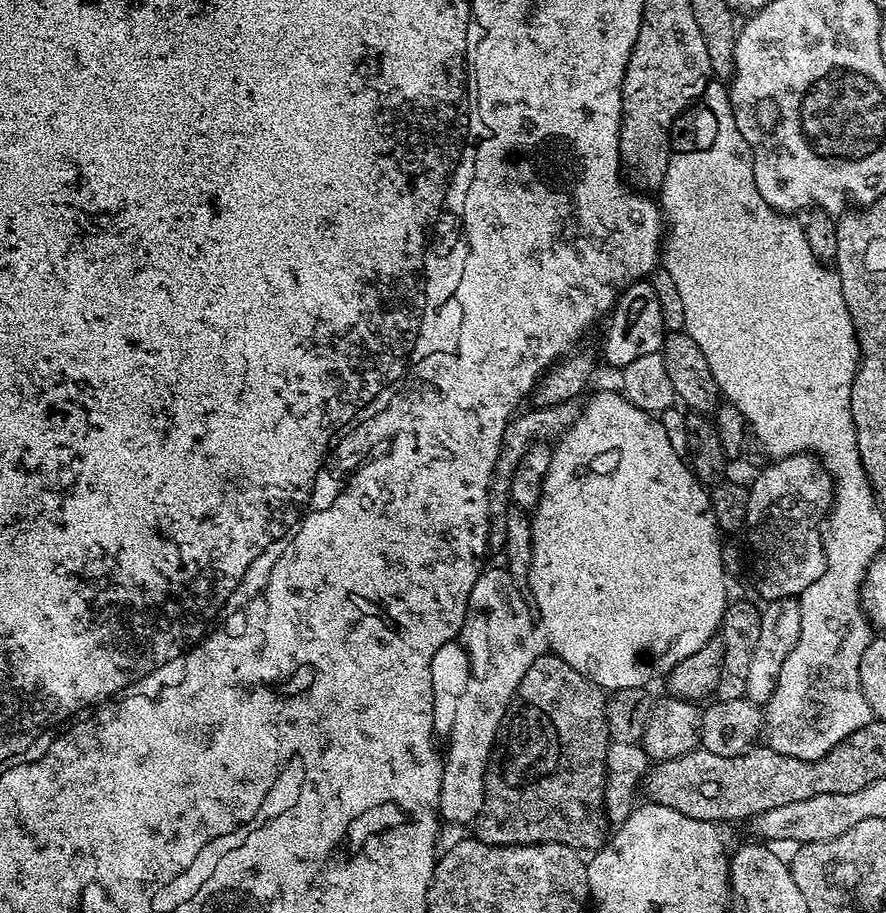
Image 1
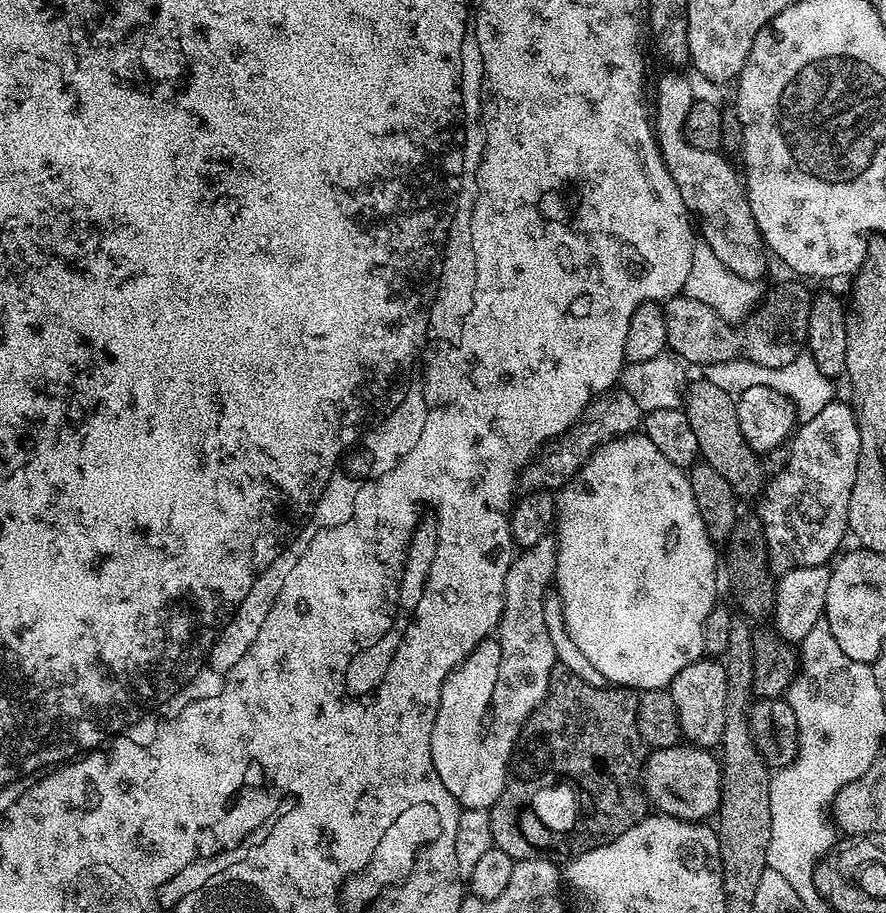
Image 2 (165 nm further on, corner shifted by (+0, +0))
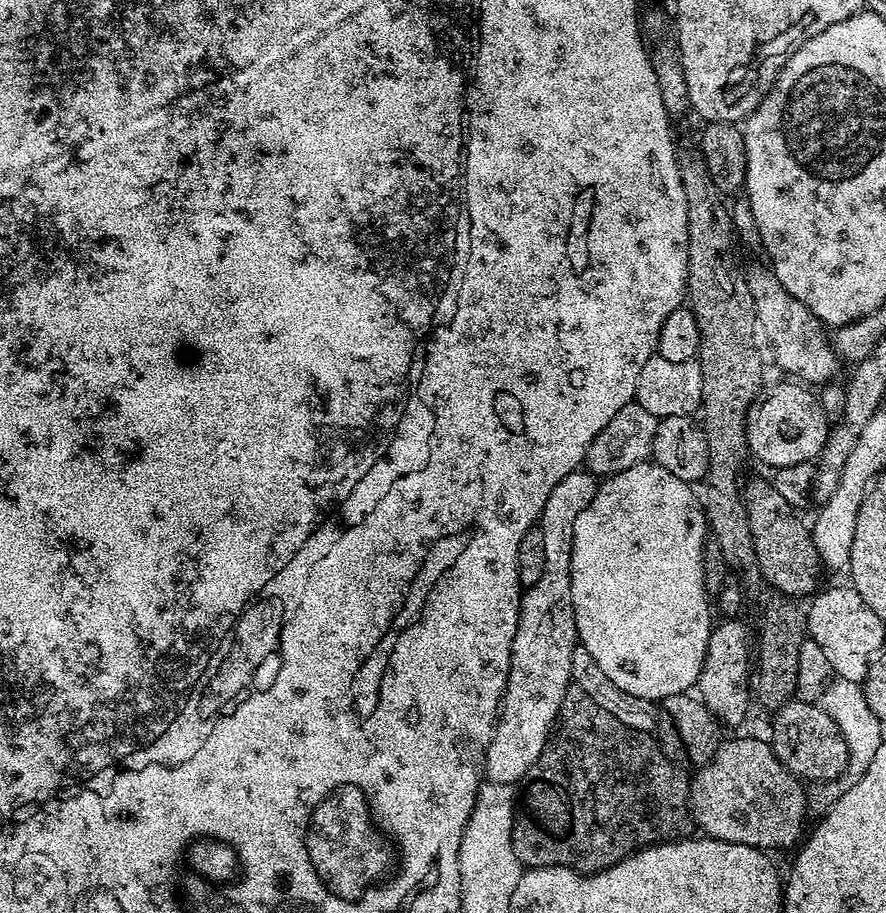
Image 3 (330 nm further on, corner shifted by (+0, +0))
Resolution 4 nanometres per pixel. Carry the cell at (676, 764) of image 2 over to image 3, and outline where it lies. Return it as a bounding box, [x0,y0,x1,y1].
[688,736,808,850]

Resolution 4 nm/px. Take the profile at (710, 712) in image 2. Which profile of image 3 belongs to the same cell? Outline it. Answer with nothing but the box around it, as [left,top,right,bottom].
[698,618,750,728]

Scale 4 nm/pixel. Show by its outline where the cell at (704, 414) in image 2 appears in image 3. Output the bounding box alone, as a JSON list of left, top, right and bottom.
[743,479,822,598]

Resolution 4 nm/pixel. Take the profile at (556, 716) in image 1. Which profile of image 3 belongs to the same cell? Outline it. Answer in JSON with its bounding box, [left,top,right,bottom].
[512,686,694,874]

